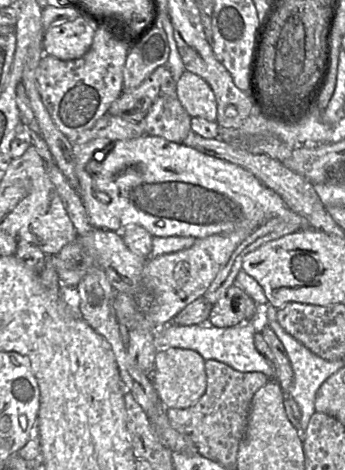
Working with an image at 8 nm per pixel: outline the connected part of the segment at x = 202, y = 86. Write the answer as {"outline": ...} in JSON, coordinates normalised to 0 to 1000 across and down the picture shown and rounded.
{"outline":[[[536,151],[510,174],[513,209],[554,247],[626,260],[629,217],[606,179],[574,160]]]}

